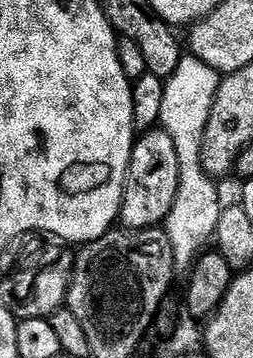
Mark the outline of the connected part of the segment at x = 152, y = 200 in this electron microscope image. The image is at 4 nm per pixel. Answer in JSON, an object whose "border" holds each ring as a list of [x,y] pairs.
{"border":[[[160,128],[144,131],[133,144],[121,201],[120,225],[125,225],[122,227],[126,231],[160,227],[171,212],[171,204],[175,204],[178,190],[179,156],[175,156],[171,136]]]}

